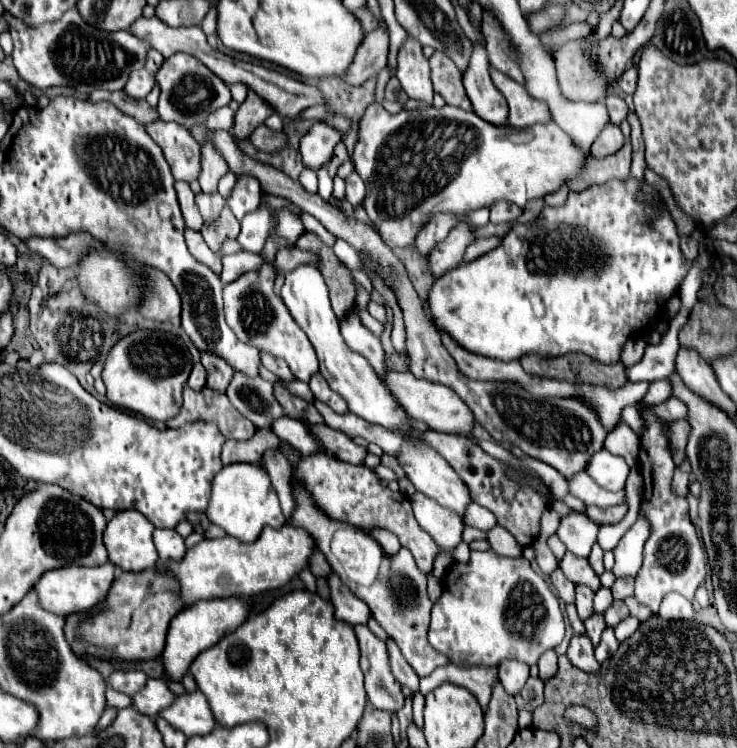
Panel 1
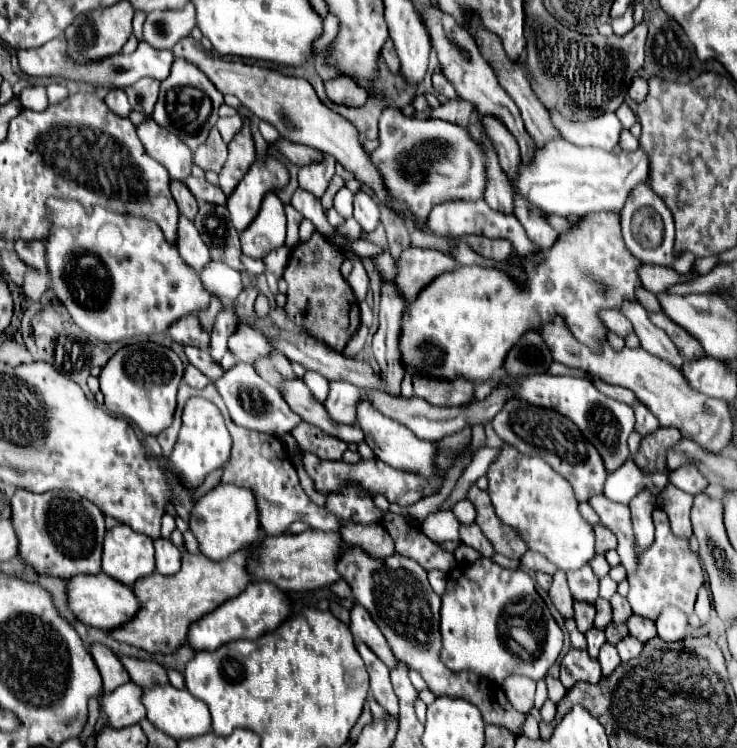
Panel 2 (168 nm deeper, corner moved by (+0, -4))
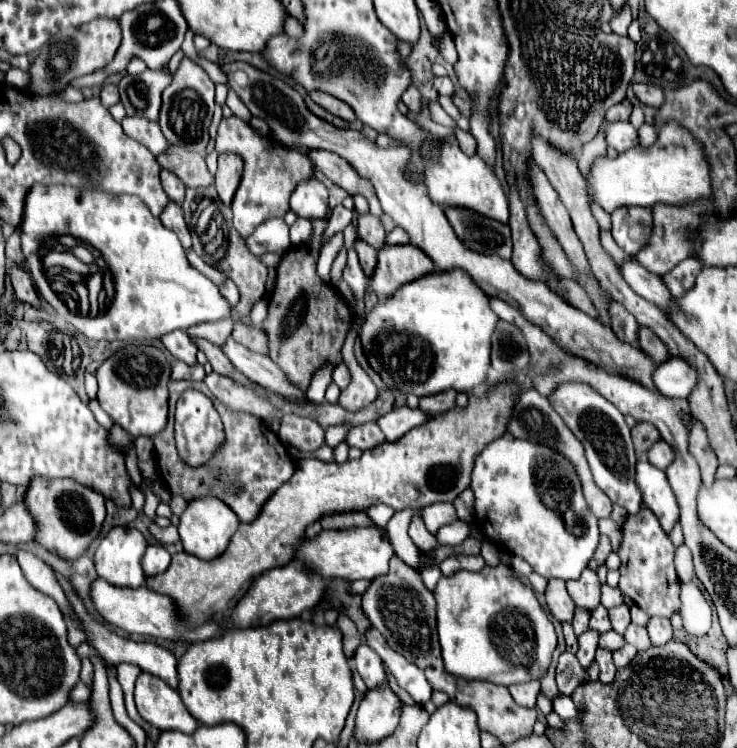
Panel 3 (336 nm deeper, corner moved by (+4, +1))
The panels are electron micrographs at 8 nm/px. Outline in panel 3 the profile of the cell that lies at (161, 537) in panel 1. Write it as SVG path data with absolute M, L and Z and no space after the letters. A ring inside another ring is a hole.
M151 544L143 554L141 566L145 576L157 576L169 568L169 562L171 562L171 554L167 552L167 548L161 544Z

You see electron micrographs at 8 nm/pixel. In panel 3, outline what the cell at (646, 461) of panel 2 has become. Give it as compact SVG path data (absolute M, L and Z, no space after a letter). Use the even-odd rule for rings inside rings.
M639 422L639 424L631 430L631 434L633 434L633 444L635 444L637 454L647 452L647 450L661 438L661 436L659 436L659 430L657 430L655 426L647 424L647 422Z

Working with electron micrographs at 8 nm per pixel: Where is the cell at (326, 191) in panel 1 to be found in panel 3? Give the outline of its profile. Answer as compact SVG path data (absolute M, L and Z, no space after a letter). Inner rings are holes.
M343 205L336 206L333 212L331 212L329 224L327 224L323 236L323 246L330 236L337 234L337 232L343 232L347 228L347 224L351 223L352 217L353 212L351 210L346 209Z

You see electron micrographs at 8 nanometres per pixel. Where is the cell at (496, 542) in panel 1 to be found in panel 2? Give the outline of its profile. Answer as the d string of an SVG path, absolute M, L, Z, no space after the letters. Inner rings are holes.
M473 523L473 525L461 525L461 541L473 549L477 549L483 557L493 557L495 551L491 547L491 543L487 543L487 537L483 535L483 531Z

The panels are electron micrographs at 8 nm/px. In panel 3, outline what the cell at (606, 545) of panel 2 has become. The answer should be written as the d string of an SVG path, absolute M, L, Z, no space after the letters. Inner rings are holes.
M601 536L599 546L597 546L597 550L595 550L595 554L593 554L591 562L589 562L589 568L591 568L591 570L597 570L601 564L605 564L609 552L611 552L611 542L609 542L607 536Z

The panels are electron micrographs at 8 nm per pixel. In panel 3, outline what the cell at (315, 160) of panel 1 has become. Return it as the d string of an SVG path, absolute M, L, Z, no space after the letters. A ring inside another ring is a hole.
M311 178L301 182L295 190L295 194L291 196L291 210L299 216L299 218L327 218L329 216L329 204L327 204L327 188L325 184L321 184L319 180Z

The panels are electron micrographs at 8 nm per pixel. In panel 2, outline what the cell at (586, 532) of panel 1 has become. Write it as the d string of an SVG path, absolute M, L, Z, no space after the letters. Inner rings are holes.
M503 445L499 459L489 467L489 497L505 525L521 531L531 551L543 553L557 569L581 569L595 555L593 527L579 515L571 485L543 459L527 457L515 447Z

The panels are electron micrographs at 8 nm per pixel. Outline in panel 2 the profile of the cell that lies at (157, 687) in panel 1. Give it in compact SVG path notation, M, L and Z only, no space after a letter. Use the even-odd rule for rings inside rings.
M133 681L117 687L113 693L103 695L103 711L109 717L111 727L127 727L145 719L147 709L139 699L139 685Z

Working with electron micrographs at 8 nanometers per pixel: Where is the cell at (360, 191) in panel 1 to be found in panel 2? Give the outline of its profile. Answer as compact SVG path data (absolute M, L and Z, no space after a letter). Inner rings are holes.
M357 191L353 201L353 217L363 227L363 231L373 231L379 223L379 203L365 191Z

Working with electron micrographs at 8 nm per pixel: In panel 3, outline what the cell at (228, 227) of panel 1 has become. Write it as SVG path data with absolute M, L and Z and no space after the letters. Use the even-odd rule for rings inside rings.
M207 186L207 188L187 188L185 200L183 200L183 214L185 214L187 228L191 230L191 236L193 236L193 250L209 266L213 266L219 272L227 274L237 284L241 298L239 298L239 304L235 306L235 320L245 318L249 314L251 306L265 294L267 266L257 256L253 256L247 250L245 240L233 228L231 208L225 206L223 202L219 202L219 196L217 196L215 186Z

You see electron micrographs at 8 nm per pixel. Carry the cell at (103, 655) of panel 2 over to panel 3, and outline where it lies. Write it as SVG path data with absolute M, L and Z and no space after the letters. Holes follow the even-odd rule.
M17 550L15 558L17 558L17 562L19 562L19 566L21 566L23 574L25 574L25 578L29 580L29 584L35 590L51 596L59 604L59 608L65 614L71 614L73 620L75 620L77 616L73 614L73 610L71 610L71 606L69 606L69 602L67 602L61 586L55 584L55 580L53 580L55 576L51 574L51 568L41 558L37 558L37 556L33 556L31 552L25 552L25 550Z

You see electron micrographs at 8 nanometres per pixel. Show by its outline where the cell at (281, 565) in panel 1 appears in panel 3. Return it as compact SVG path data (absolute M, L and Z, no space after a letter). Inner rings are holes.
M377 526L349 528L349 530L323 530L315 540L305 540L295 558L305 560L307 568L321 574L323 578L337 576L345 580L375 580L385 576L389 570L389 560L395 556L395 550L387 534L381 534Z

